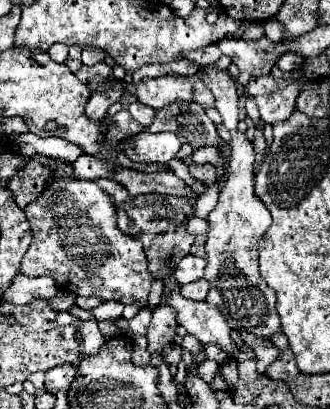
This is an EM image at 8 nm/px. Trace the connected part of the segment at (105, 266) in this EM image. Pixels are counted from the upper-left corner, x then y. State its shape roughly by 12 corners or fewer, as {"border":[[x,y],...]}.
{"border":[[71,163],[25,207],[21,273],[147,307],[153,275],[115,205]]}

